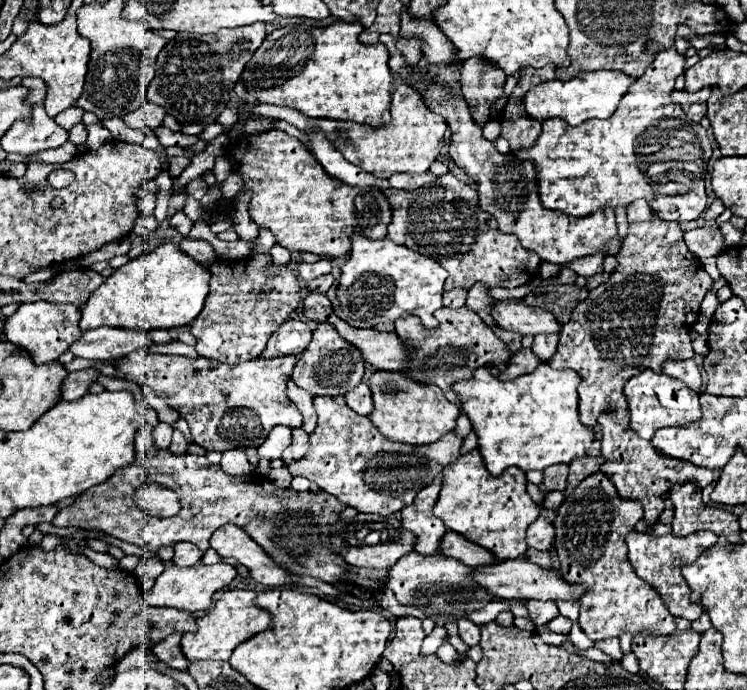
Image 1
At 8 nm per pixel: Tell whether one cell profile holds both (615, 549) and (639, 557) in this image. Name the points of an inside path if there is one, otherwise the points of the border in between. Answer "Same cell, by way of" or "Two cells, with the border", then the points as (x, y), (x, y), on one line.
Two cells, with the border (634, 531), (629, 532), (625, 538), (630, 565), (633, 566), (634, 571), (645, 582), (648, 582), (657, 590), (665, 606)

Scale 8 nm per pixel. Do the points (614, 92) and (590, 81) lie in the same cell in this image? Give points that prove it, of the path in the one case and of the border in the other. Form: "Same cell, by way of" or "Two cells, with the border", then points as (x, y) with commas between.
Same cell, by way of (602, 88)

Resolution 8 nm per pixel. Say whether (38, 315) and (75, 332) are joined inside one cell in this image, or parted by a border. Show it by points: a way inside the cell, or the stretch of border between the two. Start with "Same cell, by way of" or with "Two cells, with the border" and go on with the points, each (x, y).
Same cell, by way of (60, 329), (65, 334), (74, 330)

